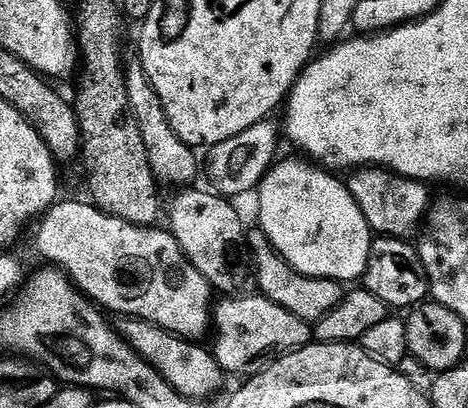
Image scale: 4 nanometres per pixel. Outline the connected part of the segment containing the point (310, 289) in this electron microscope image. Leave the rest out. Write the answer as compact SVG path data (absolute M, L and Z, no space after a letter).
M260 230L250 231L247 236L247 256L251 261L251 272L257 275L257 288L264 299L275 302L283 310L295 314L295 318L306 322L322 320L329 311L345 297L346 289L338 280L307 276L297 271L281 257L268 237Z

